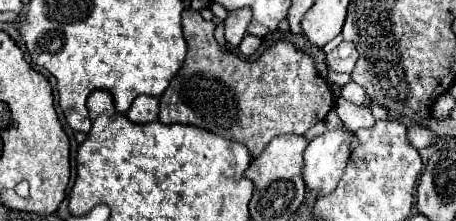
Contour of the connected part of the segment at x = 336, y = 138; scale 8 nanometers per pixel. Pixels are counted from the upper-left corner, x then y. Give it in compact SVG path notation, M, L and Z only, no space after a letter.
M341 126L325 130L309 142L303 154L303 176L307 188L311 188L315 196L329 194L339 184L351 156L351 134L351 130Z

